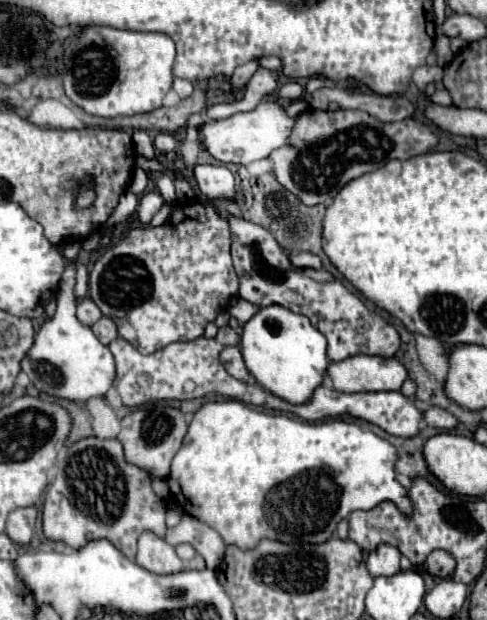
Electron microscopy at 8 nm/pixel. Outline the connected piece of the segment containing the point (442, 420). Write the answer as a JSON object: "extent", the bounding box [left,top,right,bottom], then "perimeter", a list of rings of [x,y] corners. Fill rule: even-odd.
{"extent":[424,407,458,429],"perimeter":[[[430,407],[424,413],[424,421],[436,429],[454,429],[458,425],[458,419],[452,413],[446,413],[444,409],[438,409],[438,407]]]}

